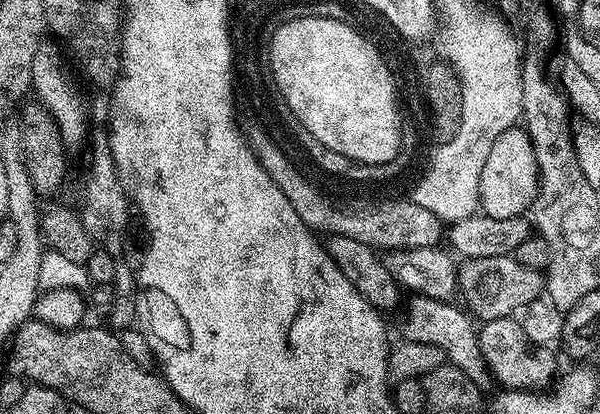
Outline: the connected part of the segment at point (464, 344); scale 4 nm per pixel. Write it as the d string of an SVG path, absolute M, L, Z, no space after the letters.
M417 295L409 298L406 310L402 313L402 337L412 343L428 343L432 347L440 347L444 351L447 362L455 365L468 379L472 379L479 387L491 384L492 378L486 368L482 352L478 346L478 330L475 318L465 308L457 309L450 301L441 301L431 297Z

